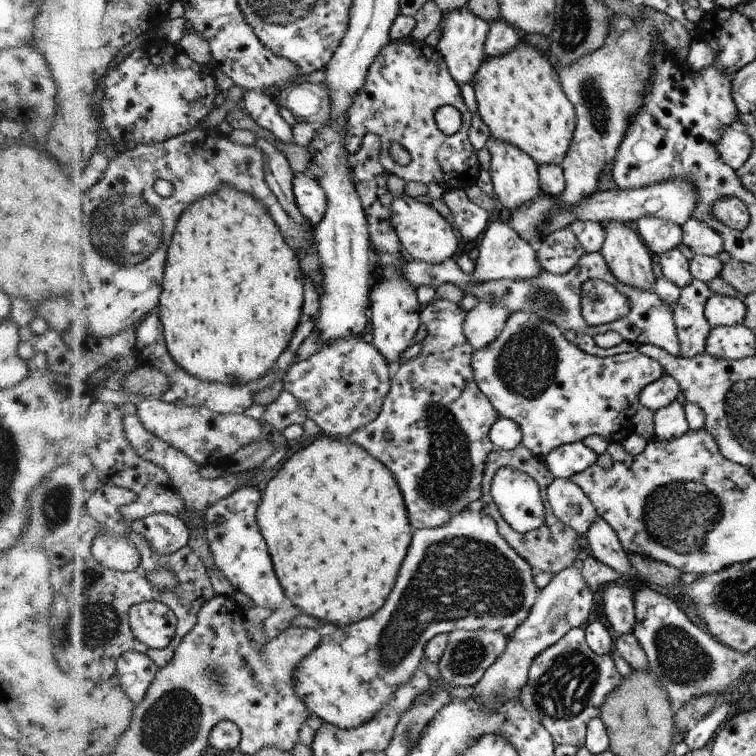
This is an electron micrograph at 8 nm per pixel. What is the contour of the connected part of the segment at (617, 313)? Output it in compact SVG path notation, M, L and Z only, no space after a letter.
M587 280L582 285L581 313L590 326L600 326L620 320L630 312L630 300L614 288L612 282Z

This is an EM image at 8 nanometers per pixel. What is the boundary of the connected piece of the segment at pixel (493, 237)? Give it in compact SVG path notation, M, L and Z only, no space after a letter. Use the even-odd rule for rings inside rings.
M488 220L488 226L481 235L482 238L477 241L476 270L471 272L472 278L476 276L476 284L500 279L530 280L544 271L536 256L536 247L524 242L505 220Z

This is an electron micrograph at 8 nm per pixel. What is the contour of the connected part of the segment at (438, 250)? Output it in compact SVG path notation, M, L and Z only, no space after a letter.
M404 194L396 199L390 205L390 222L399 235L399 240L403 246L403 251L409 260L422 261L430 264L440 264L444 260L454 257L458 254L458 240L450 228L450 224L438 214L437 210L431 206L419 202L414 197Z

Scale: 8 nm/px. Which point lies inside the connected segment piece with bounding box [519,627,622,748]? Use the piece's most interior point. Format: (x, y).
(568, 684)

